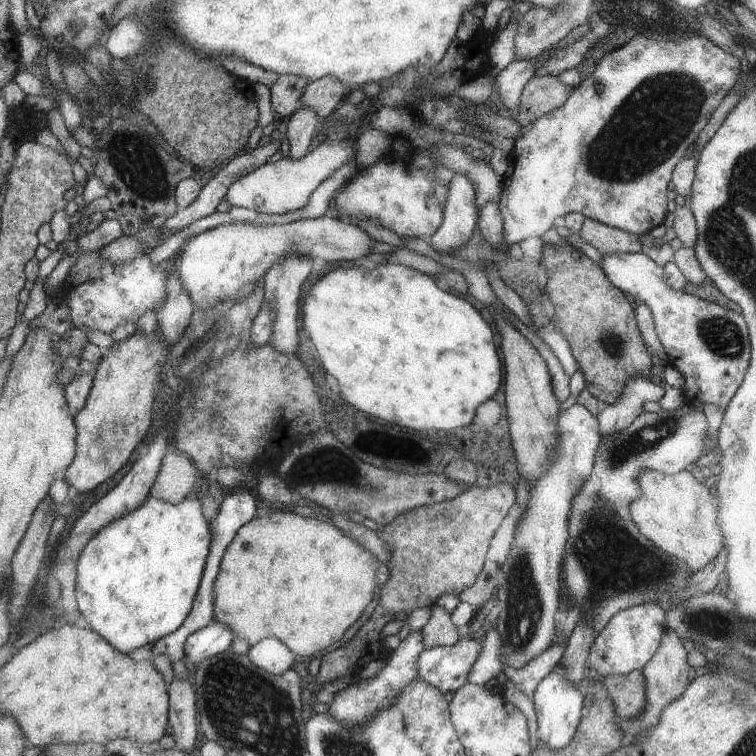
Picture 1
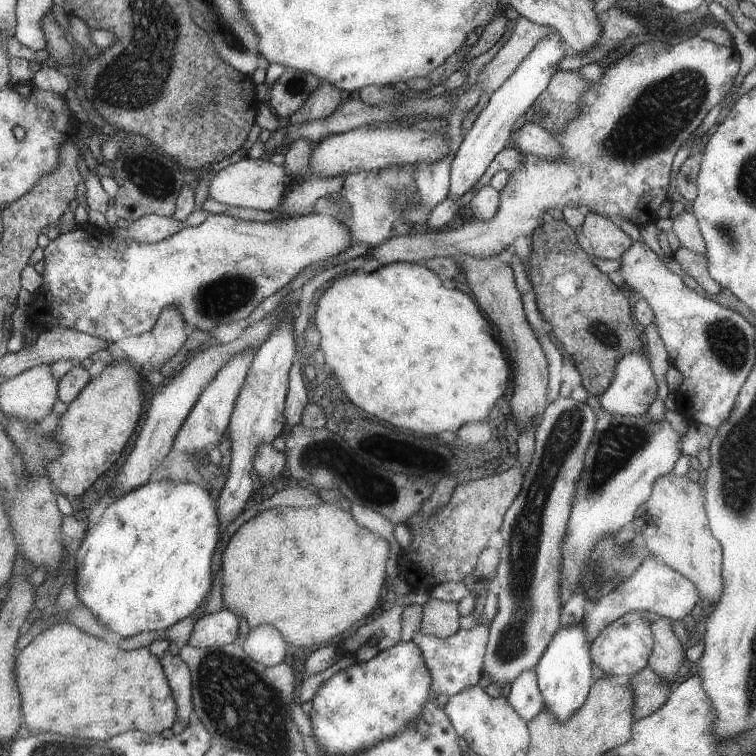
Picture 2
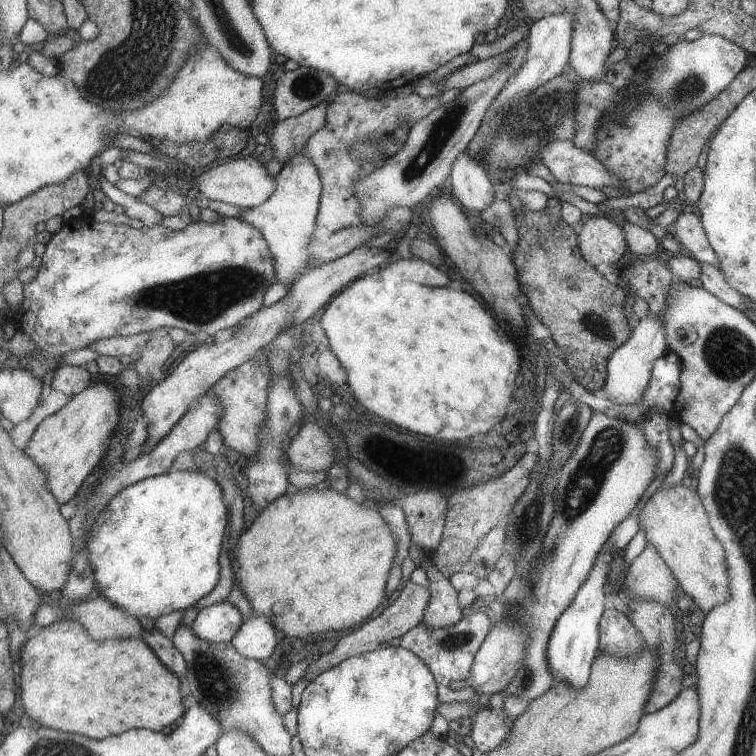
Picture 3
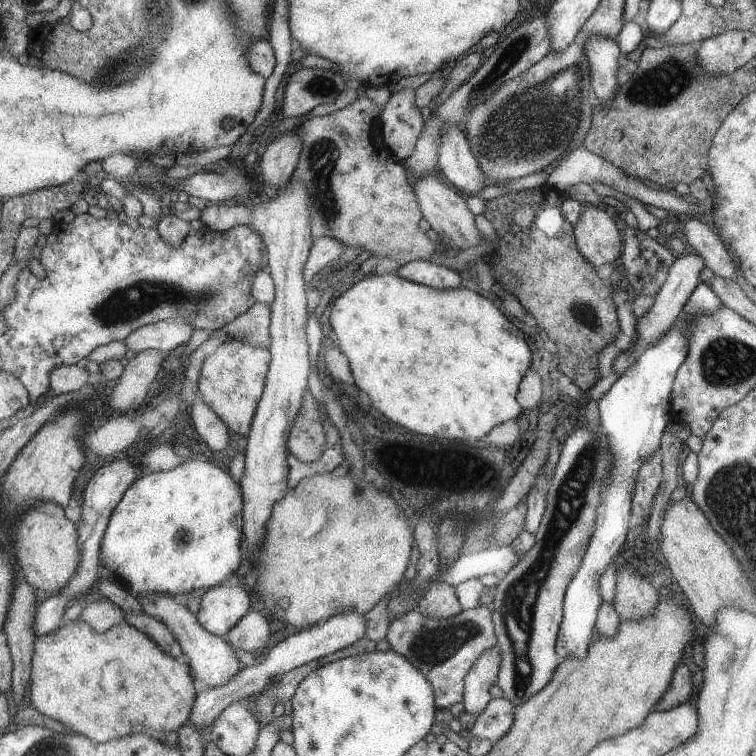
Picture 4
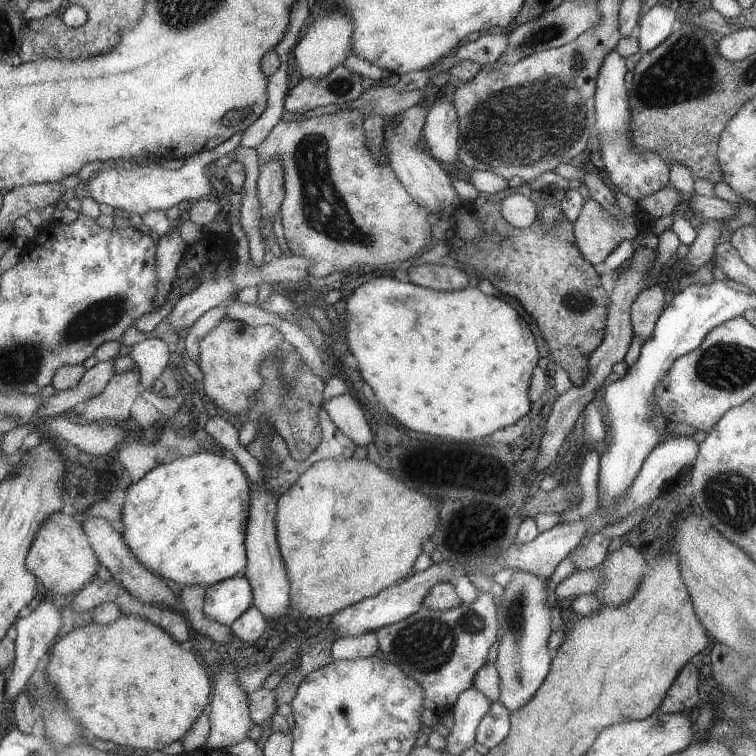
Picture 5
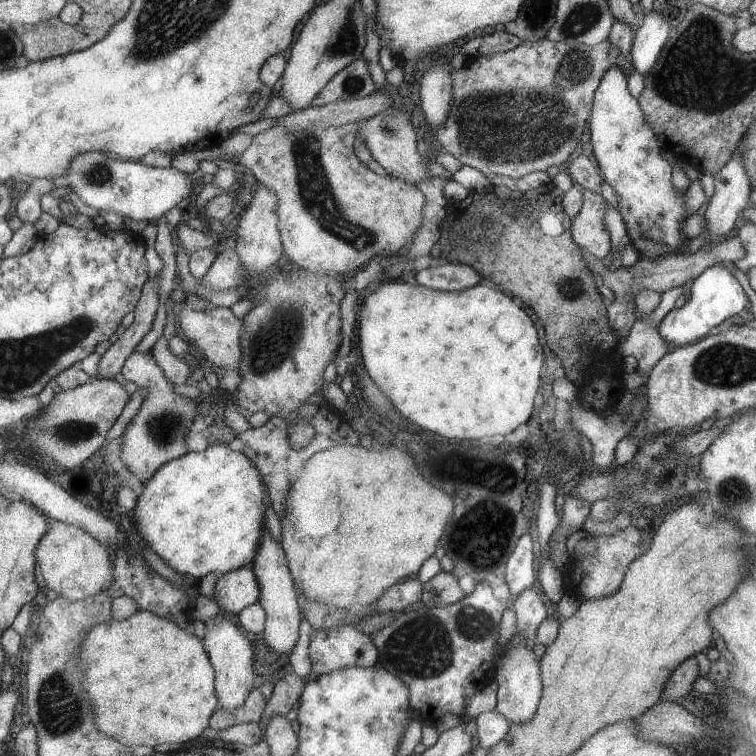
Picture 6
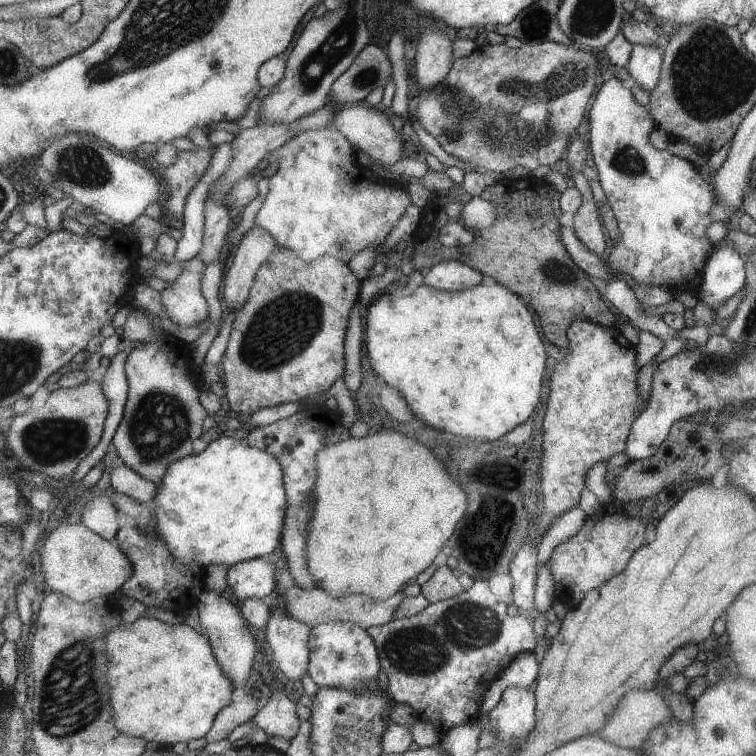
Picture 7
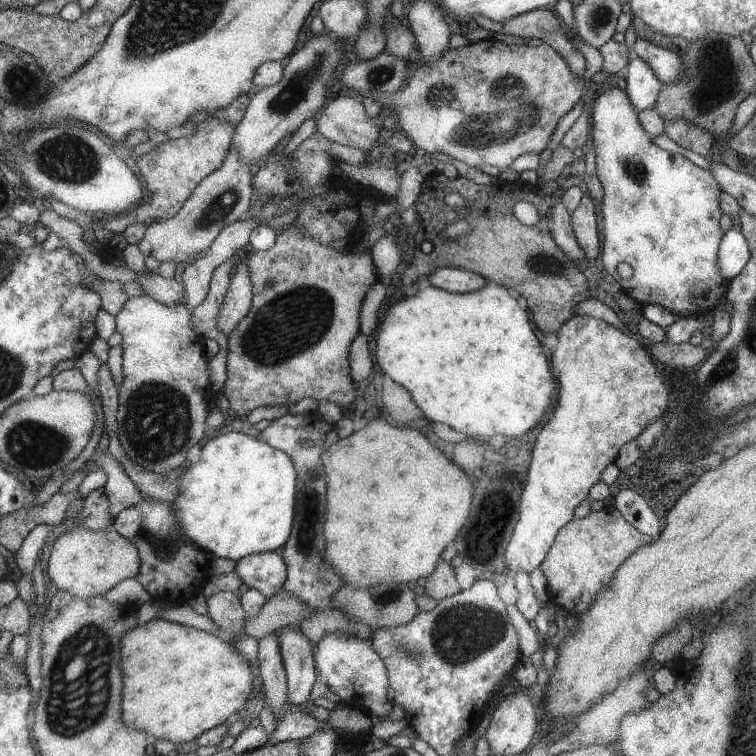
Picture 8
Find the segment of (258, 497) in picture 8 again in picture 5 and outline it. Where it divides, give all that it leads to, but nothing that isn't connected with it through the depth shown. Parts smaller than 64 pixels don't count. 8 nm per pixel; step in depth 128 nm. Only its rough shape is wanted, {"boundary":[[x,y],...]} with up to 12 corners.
{"boundary":[[196,452],[126,484],[120,536],[203,613],[253,606],[250,486]]}

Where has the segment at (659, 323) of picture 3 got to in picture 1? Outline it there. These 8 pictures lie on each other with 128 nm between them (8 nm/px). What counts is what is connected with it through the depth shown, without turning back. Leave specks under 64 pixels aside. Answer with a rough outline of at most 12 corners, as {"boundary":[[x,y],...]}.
{"boundary":[[635,374],[618,401],[598,413],[598,431],[623,430],[666,386]]}

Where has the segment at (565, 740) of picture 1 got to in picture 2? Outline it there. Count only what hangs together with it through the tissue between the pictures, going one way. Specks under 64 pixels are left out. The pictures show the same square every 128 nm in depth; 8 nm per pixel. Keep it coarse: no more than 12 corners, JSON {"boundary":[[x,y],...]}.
{"boundary":[[583,618],[559,626],[533,669],[545,708],[565,722],[589,696]]}

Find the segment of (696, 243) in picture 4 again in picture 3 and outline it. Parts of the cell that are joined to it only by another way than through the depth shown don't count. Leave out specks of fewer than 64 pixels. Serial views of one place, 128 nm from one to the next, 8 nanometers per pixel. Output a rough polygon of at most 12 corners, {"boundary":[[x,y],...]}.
{"boundary":[[679,212],[673,237],[695,261],[719,268],[701,220]]}

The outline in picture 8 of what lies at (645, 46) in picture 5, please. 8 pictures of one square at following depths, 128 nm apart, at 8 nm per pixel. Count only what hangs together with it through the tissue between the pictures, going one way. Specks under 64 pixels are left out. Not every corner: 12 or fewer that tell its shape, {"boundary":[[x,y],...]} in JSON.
{"boundary":[[632,56],[624,90],[634,109],[652,108],[661,90],[650,66]]}

